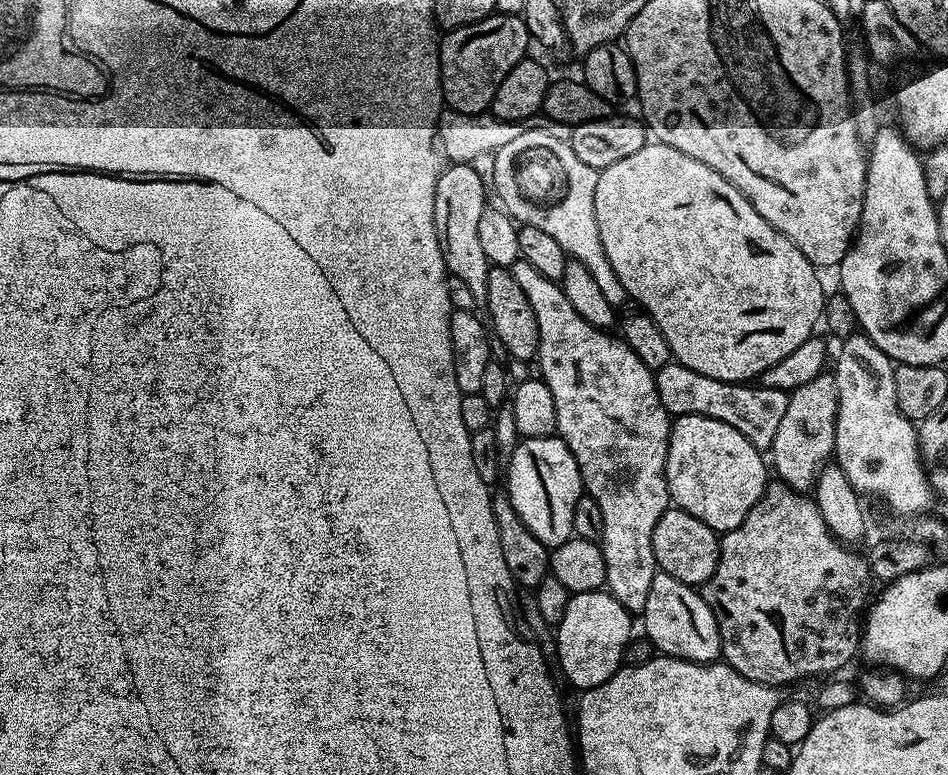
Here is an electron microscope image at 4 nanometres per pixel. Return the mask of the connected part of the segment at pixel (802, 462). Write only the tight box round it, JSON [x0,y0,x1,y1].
[770,374,837,492]

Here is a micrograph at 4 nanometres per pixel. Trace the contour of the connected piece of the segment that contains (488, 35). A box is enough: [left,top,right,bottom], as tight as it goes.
[438,12,531,115]

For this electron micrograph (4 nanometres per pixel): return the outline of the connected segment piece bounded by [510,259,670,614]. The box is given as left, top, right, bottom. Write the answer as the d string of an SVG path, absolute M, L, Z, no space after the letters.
M518 259L513 262L510 271L514 282L518 282L518 287L522 289L522 294L526 294L526 299L530 302L530 310L534 310L534 318L538 322L538 334L540 335L538 365L540 364L541 372L539 372L539 375L542 377L546 386L550 388L550 392L553 395L554 408L557 411L556 432L560 439L566 442L568 449L574 454L574 462L578 462L578 470L584 483L584 492L592 496L593 500L598 502L599 509L602 510L602 534L598 543L603 548L604 557L606 558L607 591L611 592L614 598L618 598L618 602L622 602L622 606L626 606L628 612L633 614L643 613L646 600L649 597L651 583L658 573L651 538L653 537L654 528L659 518L670 507L668 483L664 477L664 467L666 466L666 458L668 457L670 417L658 398L656 378L653 369L644 365L642 358L638 358L638 354L634 354L634 350L630 350L630 346L626 346L624 341L613 335L611 331L590 326L590 322L586 322L586 318L582 318L582 314L578 314L578 310L574 310L574 306L570 306L570 302L566 299L566 294L561 290L559 283L550 278L542 278L542 274L538 274L538 270L534 270L534 266L530 266L530 262Z

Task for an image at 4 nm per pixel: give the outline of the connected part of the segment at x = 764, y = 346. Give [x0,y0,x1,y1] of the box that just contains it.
[594,142,826,384]

